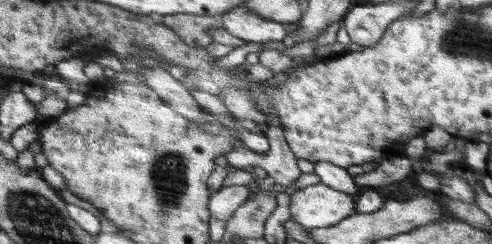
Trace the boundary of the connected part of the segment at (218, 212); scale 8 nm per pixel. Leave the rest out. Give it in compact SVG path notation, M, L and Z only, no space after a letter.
M248 185L225 186L213 193L209 208L214 219L228 221L241 204L253 194L254 188Z

